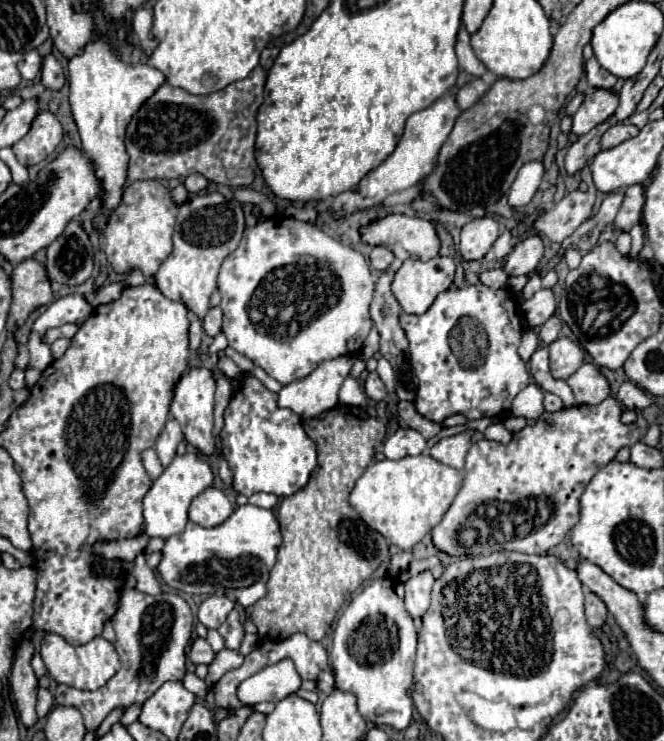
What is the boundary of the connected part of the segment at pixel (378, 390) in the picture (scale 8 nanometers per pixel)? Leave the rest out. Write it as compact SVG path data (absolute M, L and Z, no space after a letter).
M371 372L365 380L365 394L371 398L371 400L383 400L387 396L387 390L385 390L385 384L381 382L381 378L377 376L377 372Z

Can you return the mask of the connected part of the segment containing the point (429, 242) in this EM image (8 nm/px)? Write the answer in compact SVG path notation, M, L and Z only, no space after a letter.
M389 214L377 222L371 222L367 228L361 228L361 238L371 246L385 246L393 250L395 258L399 260L407 260L407 258L431 260L439 256L439 248L441 248L441 238L433 222L417 216L405 216L405 214Z

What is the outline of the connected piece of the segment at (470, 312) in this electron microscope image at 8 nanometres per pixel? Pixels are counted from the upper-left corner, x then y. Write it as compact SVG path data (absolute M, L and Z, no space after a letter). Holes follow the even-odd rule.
M483 284L479 286L465 286L465 288L449 288L445 292L441 292L441 296L437 296L437 300L433 302L433 306L429 308L429 312L425 312L423 316L409 316L409 314L403 314L399 318L407 338L409 338L409 354L411 354L411 364L415 368L415 374L419 378L419 392L417 392L417 400L415 400L415 406L417 406L417 412L421 412L427 420L433 420L433 422L443 422L445 418L453 416L453 414L463 414L467 420L475 420L475 418L495 418L499 414L505 414L509 410L509 404L513 402L513 398L529 384L529 372L527 372L527 366L525 362L519 358L517 354L517 348L519 348L519 342L521 342L521 332L523 332L523 324L521 324L521 318L519 318L519 306L515 300L511 300L509 292L507 290L491 290ZM459 320L471 320L471 324L465 322L465 326L469 326L469 330L463 330L463 346L461 346L461 358L451 350L451 330L459 324Z

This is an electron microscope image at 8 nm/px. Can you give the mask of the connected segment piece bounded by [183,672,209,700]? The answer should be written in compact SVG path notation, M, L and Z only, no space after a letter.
M191 672L183 678L183 686L185 686L191 694L195 694L195 698L199 698L199 700L205 700L205 694L207 694L207 690L209 690L209 686L207 686L203 680L199 680L195 674L191 674Z

